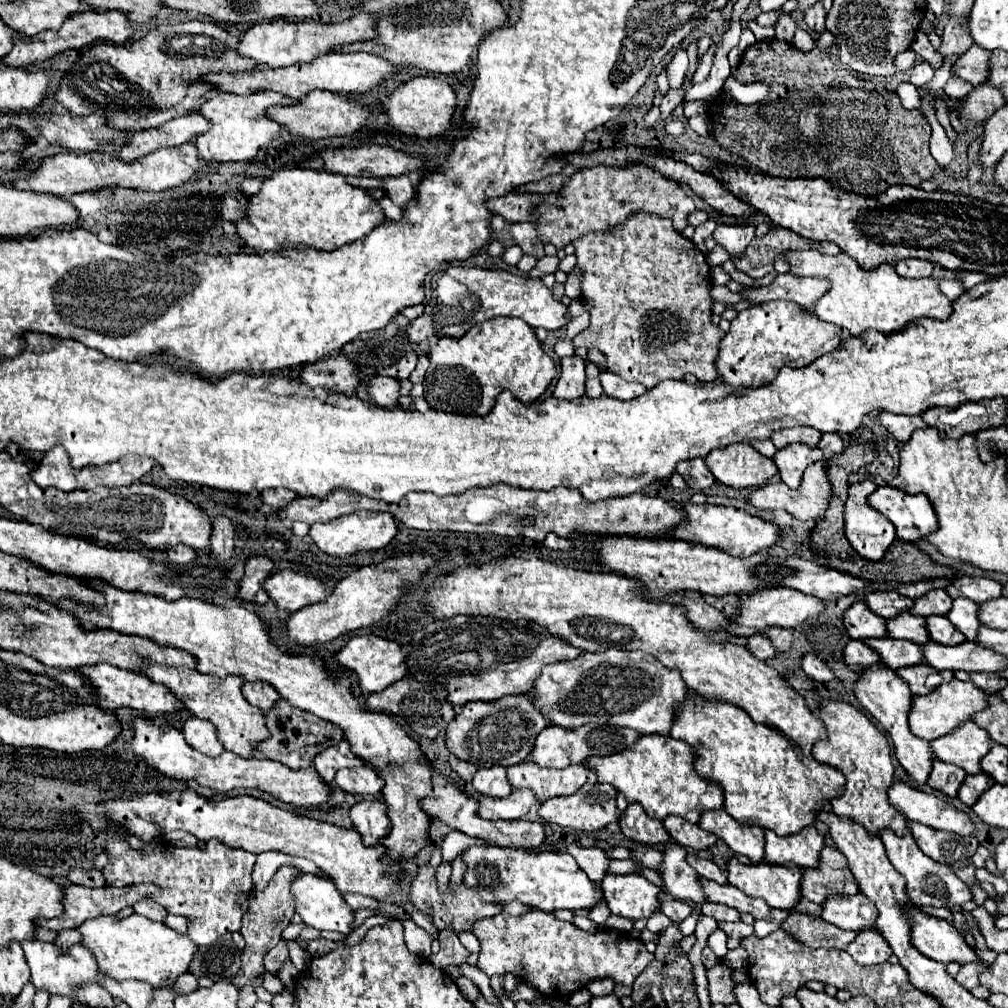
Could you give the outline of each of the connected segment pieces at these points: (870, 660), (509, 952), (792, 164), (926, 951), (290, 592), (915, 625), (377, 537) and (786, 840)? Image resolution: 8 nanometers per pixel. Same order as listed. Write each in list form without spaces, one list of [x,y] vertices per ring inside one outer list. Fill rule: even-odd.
[[[854,639],[850,643],[846,643],[842,657],[844,657],[846,665],[856,673],[860,673],[864,667],[880,663],[878,655],[874,655],[874,651],[868,645],[864,645],[862,641],[854,641]]]
[[[532,909],[520,917],[498,913],[474,923],[474,935],[480,941],[478,967],[486,975],[512,973],[532,985],[542,995],[566,999],[594,979],[612,979],[618,985],[632,985],[644,967],[654,959],[642,941],[628,939],[624,933],[600,929],[586,933],[570,921],[558,921],[552,913]]]
[[[766,39],[766,41],[756,41],[754,45],[750,45],[742,59],[740,59],[740,65],[732,71],[732,77],[740,83],[754,83],[754,81],[760,81],[760,83],[768,83],[772,87],[772,93],[760,101],[760,103],[754,103],[754,105],[740,105],[736,101],[732,101],[726,93],[720,93],[706,109],[706,115],[712,115],[712,137],[720,143],[720,147],[724,147],[726,151],[734,153],[734,155],[740,155],[744,157],[750,165],[756,165],[762,173],[768,173],[772,177],[822,177],[826,181],[830,181],[834,187],[840,187],[844,191],[852,191],[852,193],[862,193],[862,195],[868,195],[868,197],[874,197],[882,191],[886,191],[890,185],[912,185],[912,187],[918,187],[920,181],[924,179],[932,179],[934,177],[934,171],[940,169],[940,165],[934,161],[934,157],[930,155],[930,149],[928,149],[928,141],[930,141],[930,125],[928,121],[924,119],[922,111],[920,109],[904,109],[900,105],[900,99],[896,95],[896,85],[898,81],[892,77],[892,79],[860,79],[860,75],[848,71],[846,67],[840,65],[840,59],[838,59],[838,53],[836,55],[828,55],[828,53],[818,53],[818,49],[812,49],[808,53],[796,49],[792,43],[782,43],[778,39]],[[736,135],[742,135],[742,141],[736,141]]]
[[[918,907],[912,913],[912,945],[926,957],[940,963],[982,963],[960,931],[944,919],[928,917]]]
[[[292,569],[276,571],[272,577],[266,579],[264,587],[274,603],[290,613],[326,599],[332,591],[332,587],[318,581],[312,573]]]
[[[902,613],[886,621],[886,635],[892,639],[908,639],[912,643],[924,645],[930,637],[926,633],[926,621],[922,617]]]
[[[356,511],[350,515],[342,515],[330,523],[314,523],[310,527],[310,537],[330,557],[352,557],[358,553],[370,553],[386,547],[396,535],[396,519],[390,513],[374,513],[374,511]]]
[[[806,827],[790,837],[778,837],[774,831],[766,831],[764,861],[772,865],[794,863],[802,869],[818,867],[822,849],[824,837],[816,831],[816,827]]]

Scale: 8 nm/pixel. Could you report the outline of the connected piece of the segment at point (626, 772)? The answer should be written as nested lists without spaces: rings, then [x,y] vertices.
[[[642,735],[626,751],[590,757],[588,767],[598,775],[600,783],[612,783],[616,791],[622,791],[628,803],[640,803],[650,817],[664,819],[668,815],[684,817],[690,823],[698,823],[704,811],[716,811],[724,805],[724,791],[720,785],[706,781],[694,769],[696,751],[686,743],[664,735]]]

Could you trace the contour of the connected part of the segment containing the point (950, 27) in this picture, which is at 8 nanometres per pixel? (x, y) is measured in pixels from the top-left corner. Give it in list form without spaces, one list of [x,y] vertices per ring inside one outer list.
[[[950,19],[944,27],[942,33],[942,45],[938,49],[938,53],[942,57],[948,55],[962,55],[968,47],[972,47],[974,39],[970,35],[970,23],[966,19],[966,27],[958,27],[958,23],[954,23],[954,19]]]

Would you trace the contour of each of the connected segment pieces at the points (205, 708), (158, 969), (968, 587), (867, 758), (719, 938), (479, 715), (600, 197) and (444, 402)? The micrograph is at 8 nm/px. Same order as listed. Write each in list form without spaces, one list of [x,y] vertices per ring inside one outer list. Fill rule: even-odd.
[[[146,663],[146,669],[142,671],[150,681],[168,687],[186,705],[186,709],[190,709],[198,719],[210,721],[216,727],[218,739],[222,741],[226,751],[232,751],[238,757],[250,757],[252,751],[258,747],[258,743],[270,737],[264,713],[270,711],[280,699],[280,695],[272,685],[264,681],[254,681],[254,683],[244,683],[242,687],[242,679],[238,677],[228,677],[222,681],[218,677],[202,675],[188,667],[166,667],[158,663]],[[242,689],[244,689],[244,695],[242,695]]]
[[[136,913],[126,919],[118,919],[116,915],[90,919],[78,927],[78,933],[82,935],[82,945],[94,955],[98,971],[116,981],[140,979],[152,985],[158,985],[164,979],[176,981],[180,975],[188,973],[188,965],[196,953],[196,945],[188,935],[180,935],[164,923],[150,921]]]
[[[954,577],[952,583],[946,587],[946,593],[952,599],[966,597],[976,603],[986,603],[1002,595],[1002,585],[986,577]]]
[[[822,701],[820,709],[820,719],[826,723],[828,731],[828,741],[816,743],[812,757],[818,763],[840,769],[846,777],[844,795],[830,803],[832,811],[838,817],[848,817],[850,821],[862,825],[872,837],[878,837],[882,829],[892,829],[896,835],[904,835],[908,827],[906,817],[888,803],[888,789],[894,783],[894,767],[886,735],[864,713],[848,703]]]
[[[716,929],[710,937],[708,937],[708,945],[710,949],[718,955],[718,957],[724,957],[724,945],[728,941],[728,935],[722,931],[722,929]]]
[[[530,693],[506,695],[498,701],[470,701],[446,729],[446,745],[452,755],[476,767],[510,767],[528,759],[538,733],[550,725],[532,701]]]
[[[628,163],[626,167],[592,167],[570,177],[554,207],[538,209],[536,227],[544,243],[564,247],[566,243],[572,243],[590,231],[610,231],[634,211],[648,211],[666,217],[674,223],[674,229],[682,233],[688,225],[686,215],[694,209],[694,201],[686,189],[652,169],[648,163]]]
[[[496,317],[474,325],[462,339],[442,337],[430,347],[430,367],[424,377],[424,399],[436,411],[452,411],[462,415],[488,415],[494,399],[502,391],[514,393],[522,403],[536,401],[552,377],[556,367],[552,357],[544,353],[532,327],[522,319]]]

